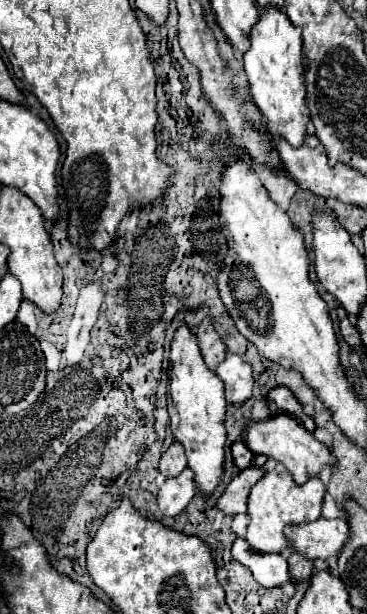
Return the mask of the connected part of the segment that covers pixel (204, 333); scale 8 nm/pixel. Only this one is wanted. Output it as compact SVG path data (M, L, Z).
M205 318L199 326L197 326L197 342L199 342L199 348L201 348L201 354L205 358L205 364L209 370L215 370L223 360L225 360L225 354L227 354L227 346L221 342L219 334L215 332L215 326L209 318Z

